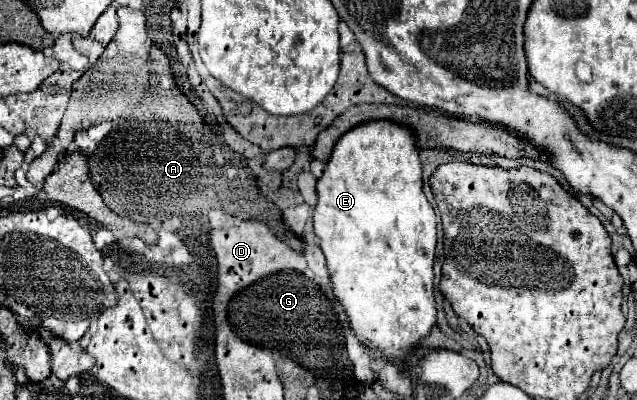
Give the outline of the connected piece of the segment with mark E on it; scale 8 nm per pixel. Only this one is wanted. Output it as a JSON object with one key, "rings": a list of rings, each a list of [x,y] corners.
{"rings":[[[370,120],[362,122],[356,128],[350,128],[334,146],[332,156],[316,184],[318,190],[318,204],[314,208],[314,232],[320,238],[320,248],[326,256],[326,266],[330,272],[330,280],[334,284],[334,294],[350,314],[350,324],[354,334],[364,338],[364,344],[370,348],[378,348],[384,352],[384,356],[392,362],[396,362],[402,368],[408,368],[406,354],[416,346],[416,342],[432,330],[436,324],[436,308],[434,308],[434,294],[432,294],[432,264],[434,264],[434,248],[436,248],[436,214],[430,202],[426,200],[426,194],[422,190],[422,162],[420,162],[420,148],[418,148],[418,136],[412,128],[392,122],[392,120]]]}

